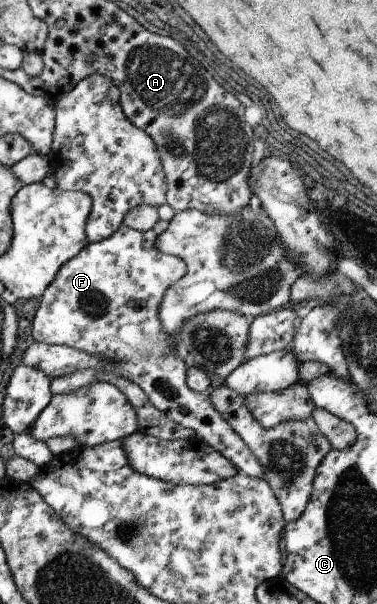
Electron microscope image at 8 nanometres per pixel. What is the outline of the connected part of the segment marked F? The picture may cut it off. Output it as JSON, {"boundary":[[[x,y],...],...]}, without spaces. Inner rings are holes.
{"boundary":[[[159,219],[156,226],[147,231],[121,225],[116,233],[97,243],[89,243],[82,252],[66,262],[54,277],[53,284],[45,290],[36,310],[32,324],[32,336],[36,343],[48,346],[69,346],[86,354],[98,354],[114,362],[115,372],[138,383],[149,396],[154,408],[161,410],[170,420],[184,428],[192,429],[214,450],[225,455],[237,466],[237,472],[250,478],[266,480],[266,472],[254,452],[246,446],[241,435],[226,422],[213,405],[209,392],[193,391],[188,385],[188,369],[184,363],[184,352],[174,346],[173,339],[161,322],[161,304],[169,286],[181,280],[188,272],[188,263],[183,258],[166,254],[157,247],[157,238],[169,228],[169,222]]]}

